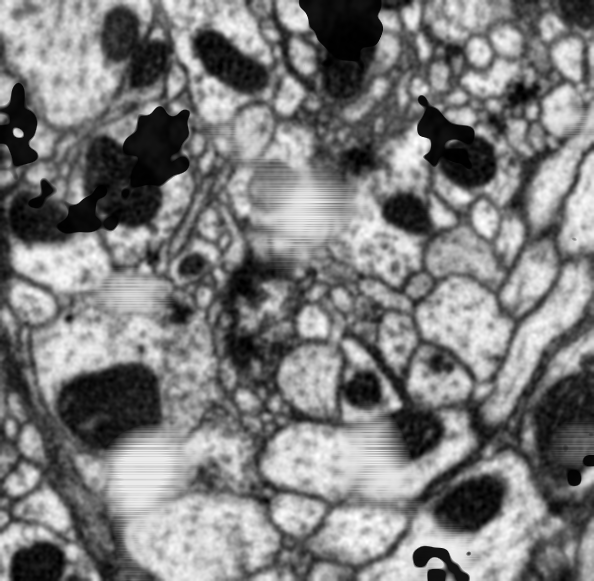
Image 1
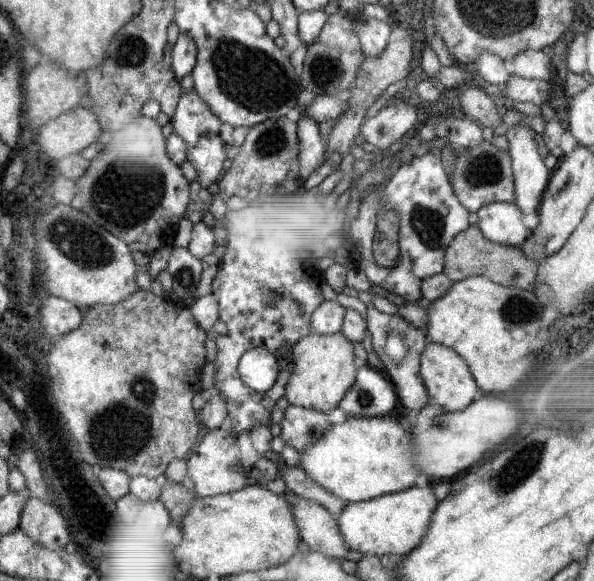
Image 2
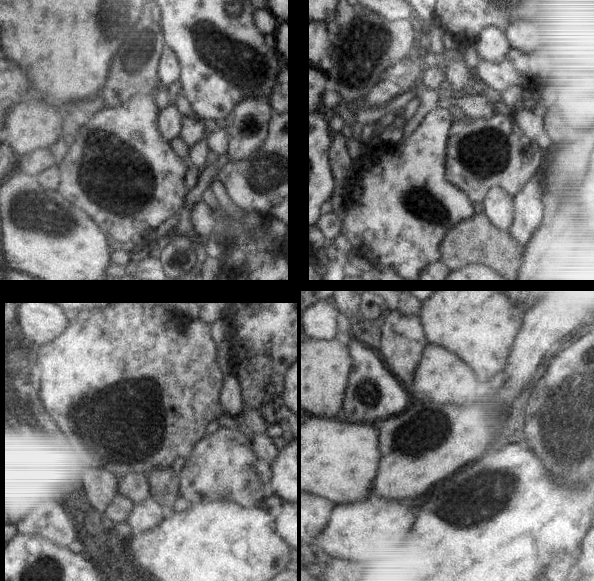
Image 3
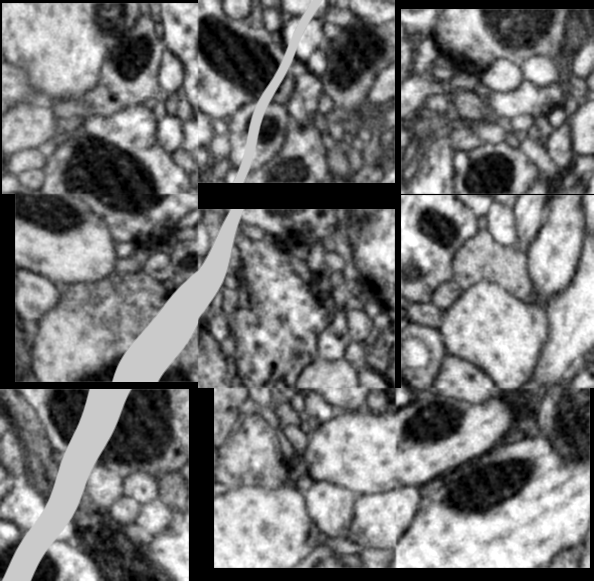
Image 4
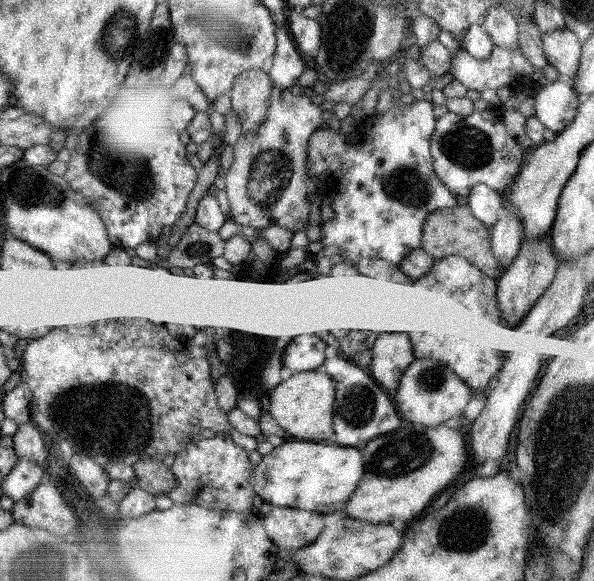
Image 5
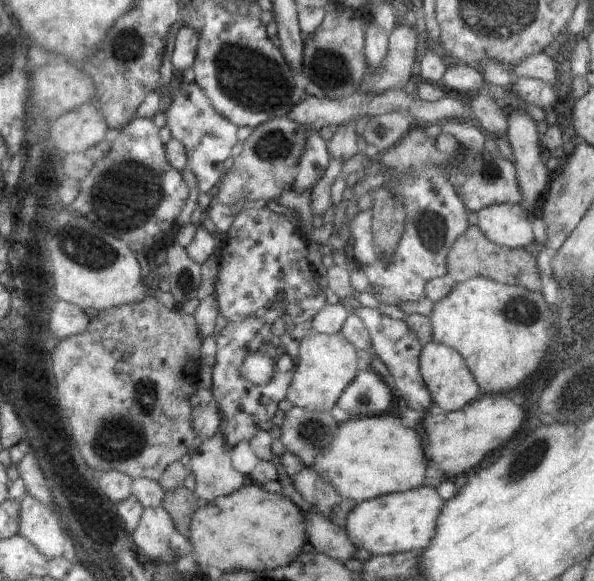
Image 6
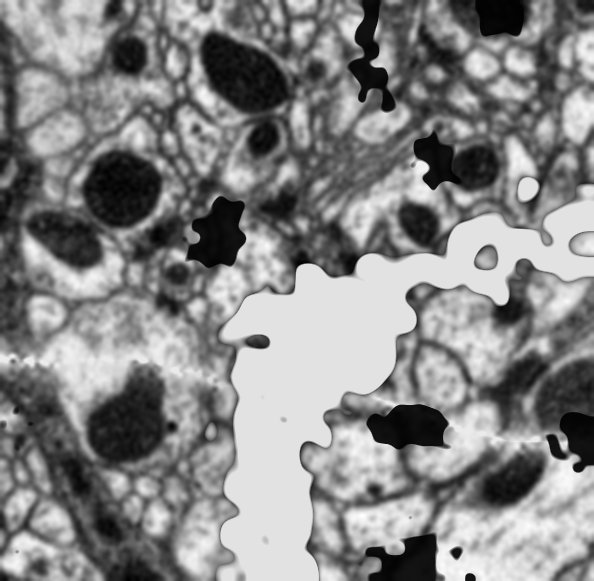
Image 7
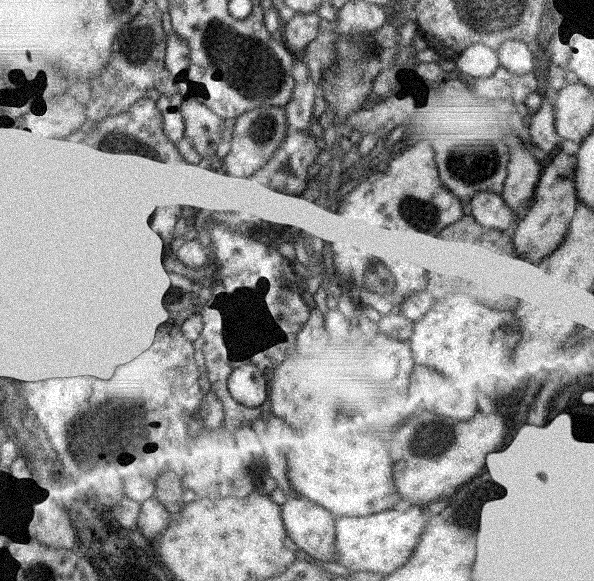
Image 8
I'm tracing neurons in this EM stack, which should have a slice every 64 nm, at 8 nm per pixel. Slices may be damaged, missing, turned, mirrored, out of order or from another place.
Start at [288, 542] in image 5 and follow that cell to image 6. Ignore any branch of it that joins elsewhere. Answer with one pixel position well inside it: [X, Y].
[330, 541]

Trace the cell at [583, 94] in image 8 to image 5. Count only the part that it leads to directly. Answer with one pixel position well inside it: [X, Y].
[555, 105]

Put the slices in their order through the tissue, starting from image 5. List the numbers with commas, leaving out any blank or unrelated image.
5, 1, 3, 4, 8, 7, 2, 6

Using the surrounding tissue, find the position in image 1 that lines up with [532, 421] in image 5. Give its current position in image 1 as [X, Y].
[533, 408]

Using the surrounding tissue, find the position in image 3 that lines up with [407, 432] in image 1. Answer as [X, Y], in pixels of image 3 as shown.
[410, 431]

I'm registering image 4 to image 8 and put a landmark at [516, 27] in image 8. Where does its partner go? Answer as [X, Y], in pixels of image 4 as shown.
[547, 46]

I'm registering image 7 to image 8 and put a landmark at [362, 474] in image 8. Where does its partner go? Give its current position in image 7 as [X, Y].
[367, 460]

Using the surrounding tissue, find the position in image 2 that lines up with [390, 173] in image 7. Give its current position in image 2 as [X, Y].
[397, 174]

